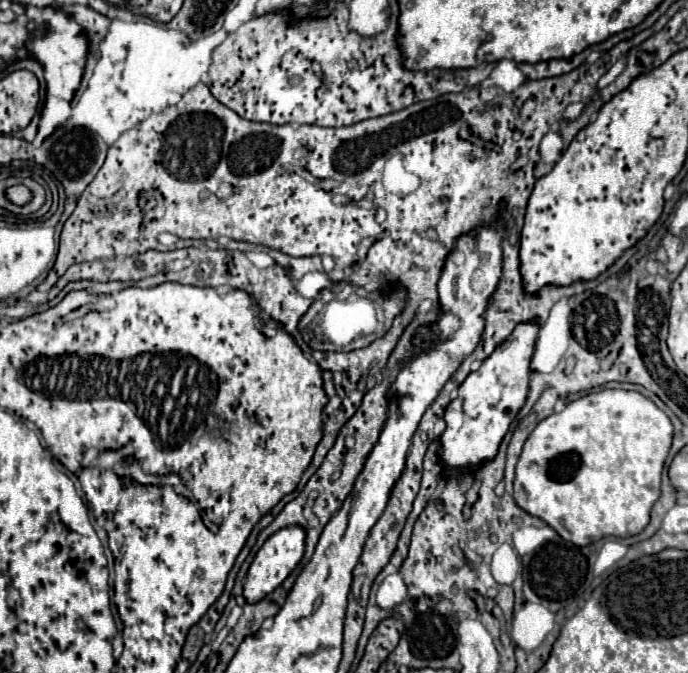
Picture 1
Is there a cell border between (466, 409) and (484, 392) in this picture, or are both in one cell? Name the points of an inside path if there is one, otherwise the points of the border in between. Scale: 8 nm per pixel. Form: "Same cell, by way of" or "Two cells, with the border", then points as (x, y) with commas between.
Same cell, by way of (474, 401)

